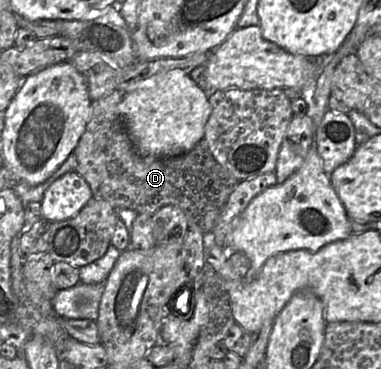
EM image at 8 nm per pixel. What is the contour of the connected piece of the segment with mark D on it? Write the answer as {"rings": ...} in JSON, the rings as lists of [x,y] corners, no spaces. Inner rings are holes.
{"rings":[[[115,89],[105,97],[92,101],[90,120],[74,150],[77,160],[75,171],[89,184],[94,198],[108,202],[115,209],[128,208],[152,215],[165,205],[174,205],[184,211],[189,228],[200,229],[203,234],[211,233],[239,181],[216,161],[204,138],[189,152],[175,157],[154,158],[139,154],[119,112],[125,94]]]}

